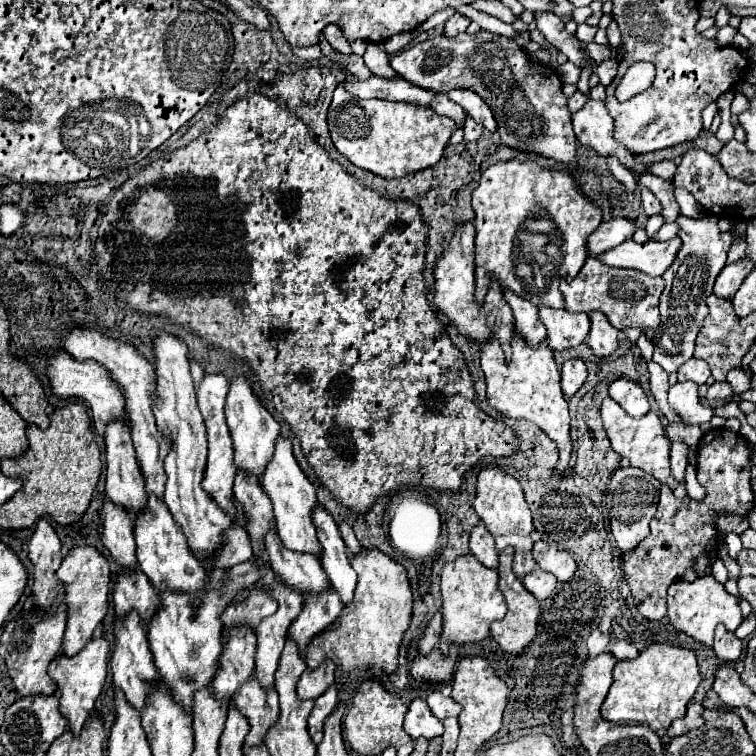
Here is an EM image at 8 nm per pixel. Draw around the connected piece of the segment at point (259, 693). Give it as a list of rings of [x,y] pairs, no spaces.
[[[250,676],[246,684],[238,690],[238,696],[234,696],[234,706],[248,718],[250,732],[244,740],[248,746],[262,744],[266,732],[270,726],[278,720],[278,694],[274,688],[262,688],[256,680],[256,676]]]

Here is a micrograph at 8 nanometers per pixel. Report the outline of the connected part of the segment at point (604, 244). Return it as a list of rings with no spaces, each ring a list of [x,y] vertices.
[[[618,216],[610,222],[602,222],[588,238],[588,252],[592,256],[598,256],[610,248],[616,248],[624,240],[632,238],[634,230],[636,230],[634,220],[624,218],[624,216]]]

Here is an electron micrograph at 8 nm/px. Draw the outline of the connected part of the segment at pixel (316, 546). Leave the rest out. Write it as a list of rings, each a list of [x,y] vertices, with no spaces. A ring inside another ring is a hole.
[[[278,436],[274,444],[274,456],[270,464],[266,466],[266,472],[262,474],[262,488],[270,496],[274,504],[274,518],[276,518],[276,530],[282,538],[284,546],[294,552],[312,552],[320,554],[320,542],[316,538],[316,528],[312,524],[312,508],[316,506],[316,490],[306,478],[306,474],[300,470],[294,454],[292,454],[292,440]]]

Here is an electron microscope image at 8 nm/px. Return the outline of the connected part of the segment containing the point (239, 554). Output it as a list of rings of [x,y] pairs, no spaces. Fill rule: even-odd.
[[[240,526],[230,528],[230,532],[226,532],[226,548],[222,548],[222,552],[218,552],[218,560],[216,560],[216,564],[212,564],[212,568],[232,568],[232,566],[240,564],[242,560],[250,560],[252,546],[250,546],[250,538],[246,534],[248,532]]]

